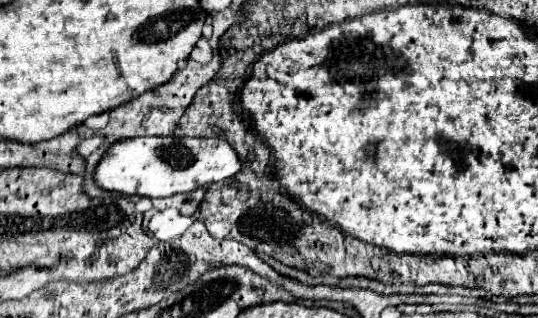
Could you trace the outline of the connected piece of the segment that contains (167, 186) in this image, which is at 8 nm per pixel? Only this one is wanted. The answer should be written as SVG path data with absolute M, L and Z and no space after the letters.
M136 137L112 145L98 163L94 179L98 187L124 195L170 197L230 179L240 169L242 161L236 151L228 145L228 141L218 137Z

